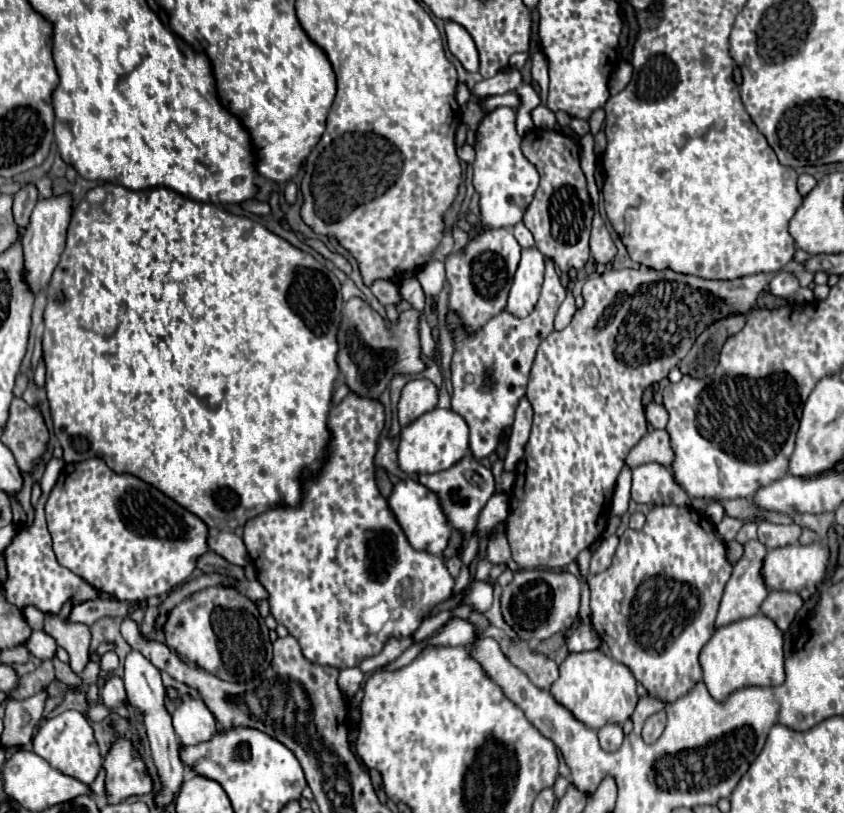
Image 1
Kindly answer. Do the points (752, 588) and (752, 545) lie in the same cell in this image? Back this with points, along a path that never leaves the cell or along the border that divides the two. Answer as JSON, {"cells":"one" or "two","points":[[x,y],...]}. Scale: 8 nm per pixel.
{"cells":"one","points":[[755,567]]}

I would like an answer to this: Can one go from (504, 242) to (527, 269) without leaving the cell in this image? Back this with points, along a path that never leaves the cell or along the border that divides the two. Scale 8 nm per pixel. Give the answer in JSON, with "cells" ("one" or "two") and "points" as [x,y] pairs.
{"cells":"two","points":[[505,309],[505,307],[507,306],[509,291],[512,287],[514,274],[516,273],[516,270],[518,269],[518,264],[521,260],[521,249]]}

